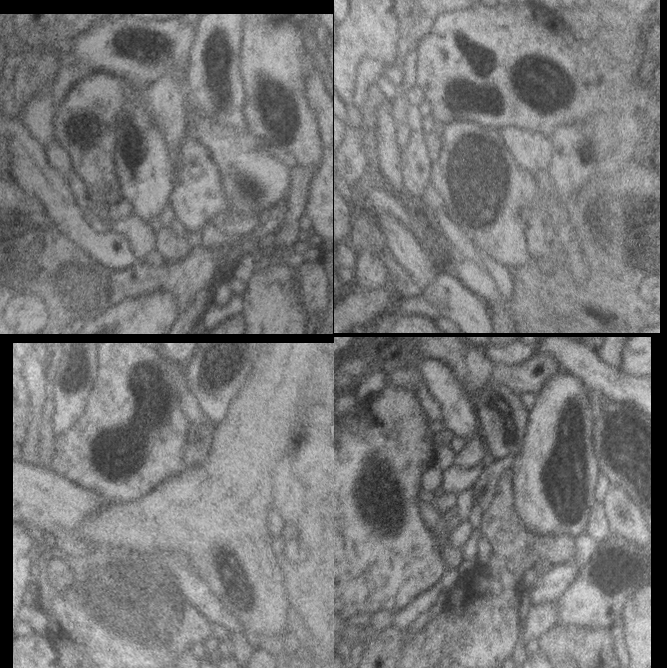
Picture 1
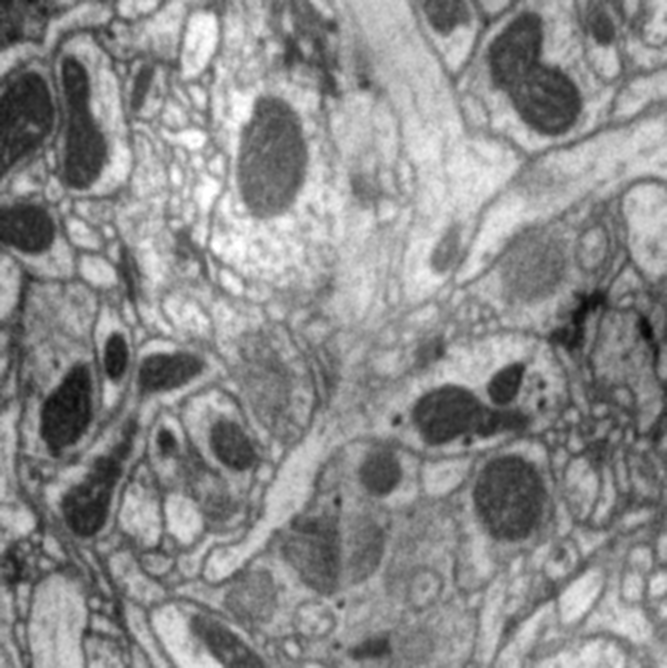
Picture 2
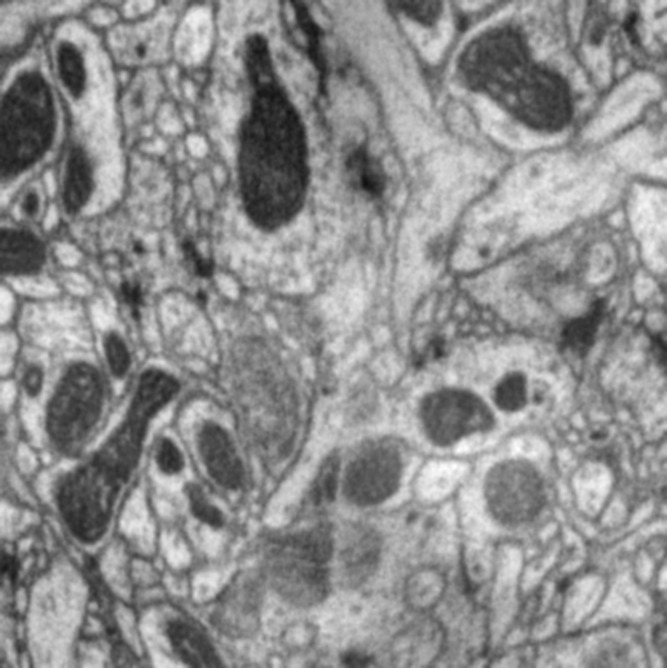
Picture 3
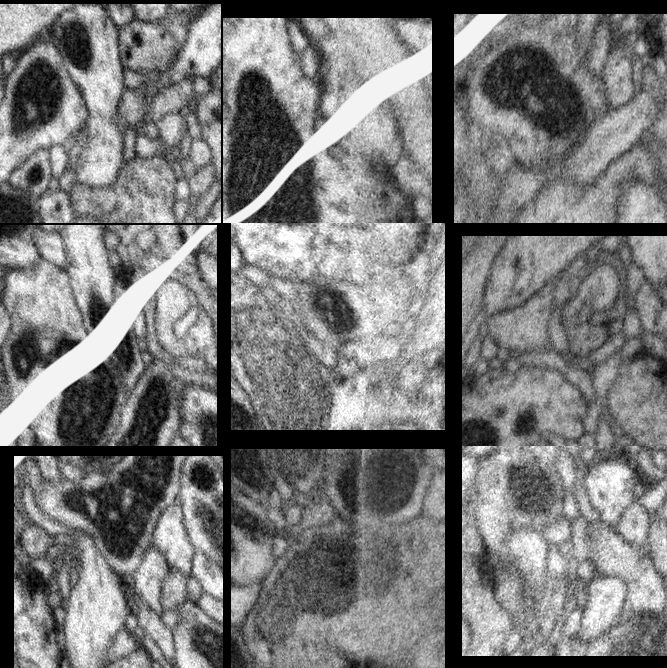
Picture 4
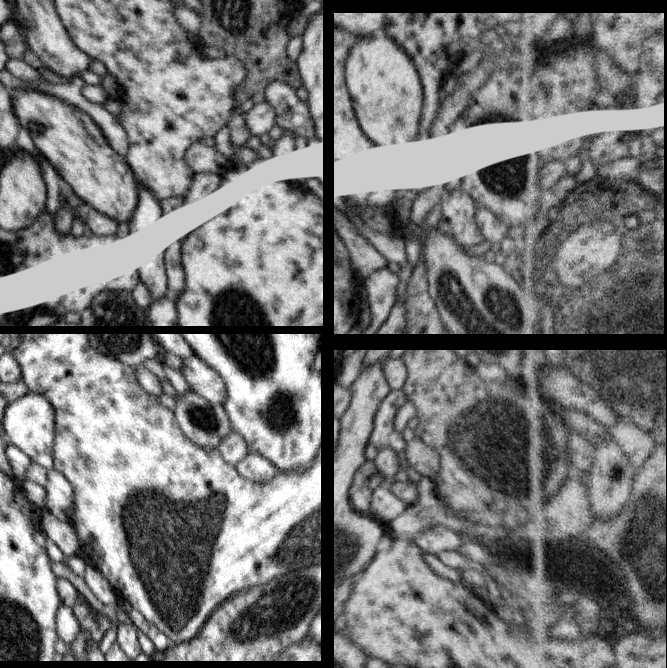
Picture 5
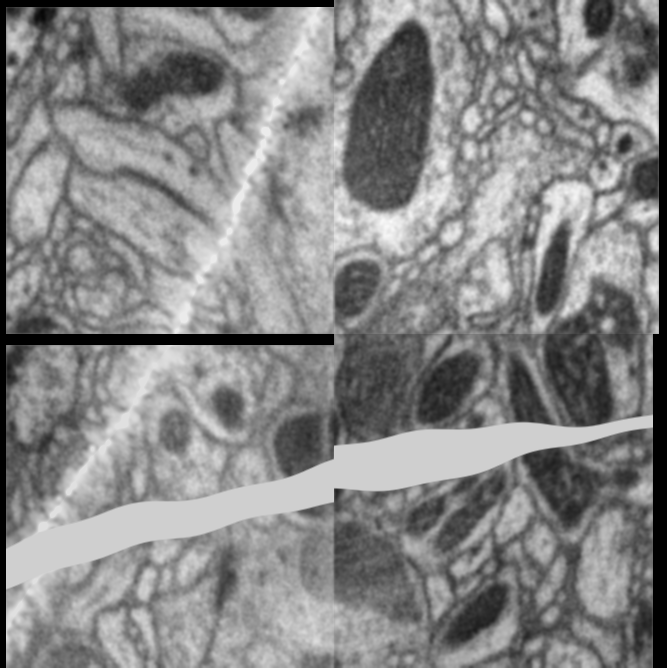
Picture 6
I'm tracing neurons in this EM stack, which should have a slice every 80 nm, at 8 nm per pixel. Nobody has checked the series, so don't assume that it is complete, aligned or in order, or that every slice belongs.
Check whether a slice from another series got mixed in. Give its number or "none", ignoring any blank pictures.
5

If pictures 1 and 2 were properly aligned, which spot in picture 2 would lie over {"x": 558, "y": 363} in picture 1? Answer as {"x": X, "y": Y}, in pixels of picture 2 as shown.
{"x": 85, "y": 29}

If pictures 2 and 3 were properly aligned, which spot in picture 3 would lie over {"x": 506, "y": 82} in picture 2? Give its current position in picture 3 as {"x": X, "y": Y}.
{"x": 495, "y": 80}

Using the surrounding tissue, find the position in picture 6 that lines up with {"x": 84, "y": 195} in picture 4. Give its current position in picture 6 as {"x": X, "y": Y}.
{"x": 572, "y": 163}

